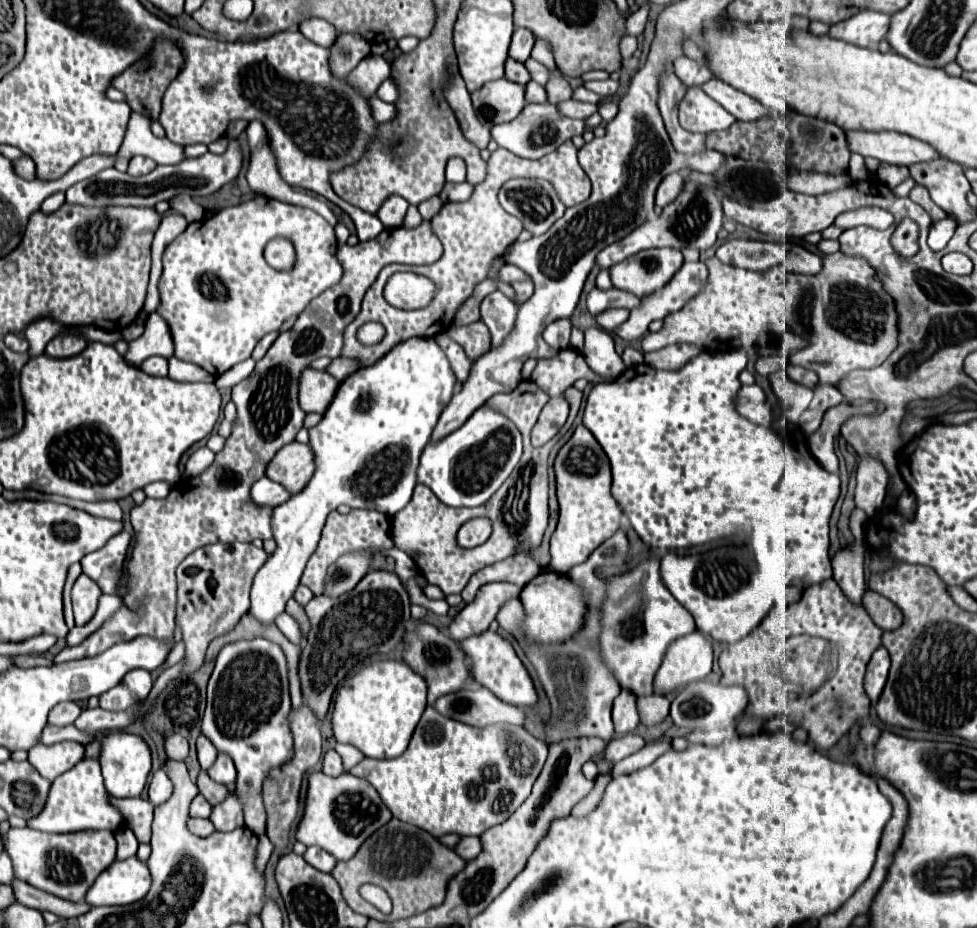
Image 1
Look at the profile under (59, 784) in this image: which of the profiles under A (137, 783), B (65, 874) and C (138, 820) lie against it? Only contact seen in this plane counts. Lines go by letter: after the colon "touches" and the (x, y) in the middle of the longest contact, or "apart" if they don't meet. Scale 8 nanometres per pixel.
A: touches (102, 777)
B: touches (68, 831)
C: touches (116, 809)

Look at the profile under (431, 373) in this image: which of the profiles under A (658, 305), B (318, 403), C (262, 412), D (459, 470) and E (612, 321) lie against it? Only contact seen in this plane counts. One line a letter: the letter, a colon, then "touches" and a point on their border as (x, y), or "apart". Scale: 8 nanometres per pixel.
A: apart
B: touches (332, 397)
C: touches (270, 523)
D: touches (418, 462)
E: apart

